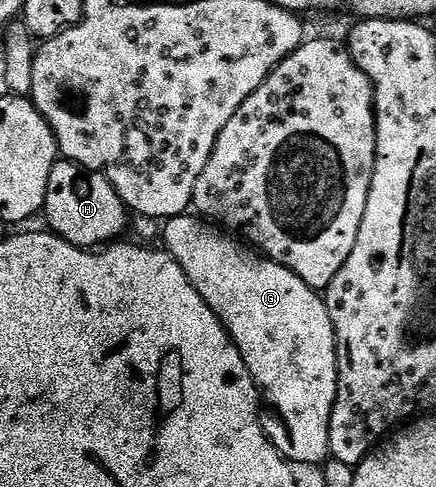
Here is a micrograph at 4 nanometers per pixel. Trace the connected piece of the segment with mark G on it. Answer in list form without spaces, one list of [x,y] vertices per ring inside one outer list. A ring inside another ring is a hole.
[[[197,215],[171,217],[165,225],[166,230],[162,233],[166,240],[165,252],[180,263],[200,299],[204,299],[204,303],[208,303],[211,311],[221,319],[252,379],[258,384],[261,400],[265,404],[267,401],[274,412],[274,421],[267,420],[264,425],[271,443],[295,466],[318,465],[327,460],[330,457],[330,416],[338,394],[338,340],[334,338],[332,319],[323,294],[308,287],[304,279],[283,265],[259,255],[217,224]]]

